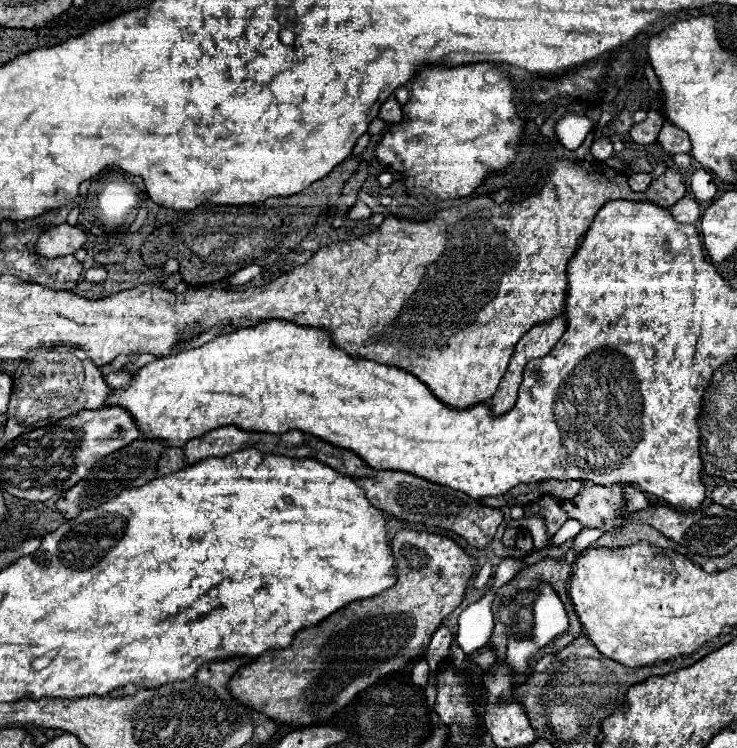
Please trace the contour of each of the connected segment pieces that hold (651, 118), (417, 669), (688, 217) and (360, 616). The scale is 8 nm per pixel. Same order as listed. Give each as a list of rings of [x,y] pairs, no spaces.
[[[648,110],[648,118],[640,124],[634,124],[630,130],[630,138],[636,144],[652,144],[658,138],[658,132],[664,124],[664,118],[656,110]]]
[[[421,658],[414,666],[411,675],[411,682],[421,688],[427,685],[429,675],[429,665],[426,658]]]
[[[686,194],[682,196],[672,208],[670,208],[670,214],[674,216],[676,222],[698,222],[700,220],[700,208],[696,204],[696,200]]]
[[[400,530],[392,540],[392,552],[398,568],[398,582],[390,590],[384,590],[374,598],[366,598],[358,604],[352,604],[352,618],[348,616],[348,608],[342,608],[326,620],[322,620],[318,626],[300,630],[290,648],[268,650],[252,662],[244,664],[240,672],[232,676],[230,692],[242,704],[252,706],[254,710],[266,714],[268,718],[276,720],[282,728],[288,730],[328,720],[334,712],[350,704],[358,692],[372,686],[386,674],[396,672],[406,664],[418,660],[426,652],[432,634],[442,626],[442,620],[462,602],[468,580],[474,574],[476,560],[470,554],[466,554],[452,538],[416,530]]]

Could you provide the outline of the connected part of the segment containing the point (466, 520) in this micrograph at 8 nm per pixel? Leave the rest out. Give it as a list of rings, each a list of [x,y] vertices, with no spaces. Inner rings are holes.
[[[374,470],[374,476],[356,480],[364,490],[368,500],[380,508],[382,512],[392,514],[398,520],[408,524],[422,524],[432,528],[446,528],[462,536],[468,544],[476,548],[484,548],[496,534],[496,528],[502,522],[502,512],[498,508],[488,508],[476,502],[474,498],[466,496],[464,492],[456,492],[452,488],[432,484],[424,478],[406,472],[392,472],[392,470]]]

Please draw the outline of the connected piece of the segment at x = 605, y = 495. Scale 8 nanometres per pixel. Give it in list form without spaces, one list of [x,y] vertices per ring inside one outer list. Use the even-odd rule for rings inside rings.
[[[584,486],[574,498],[560,500],[562,510],[570,516],[580,520],[586,528],[602,528],[606,532],[614,532],[616,518],[620,516],[620,502],[622,502],[622,486]]]

